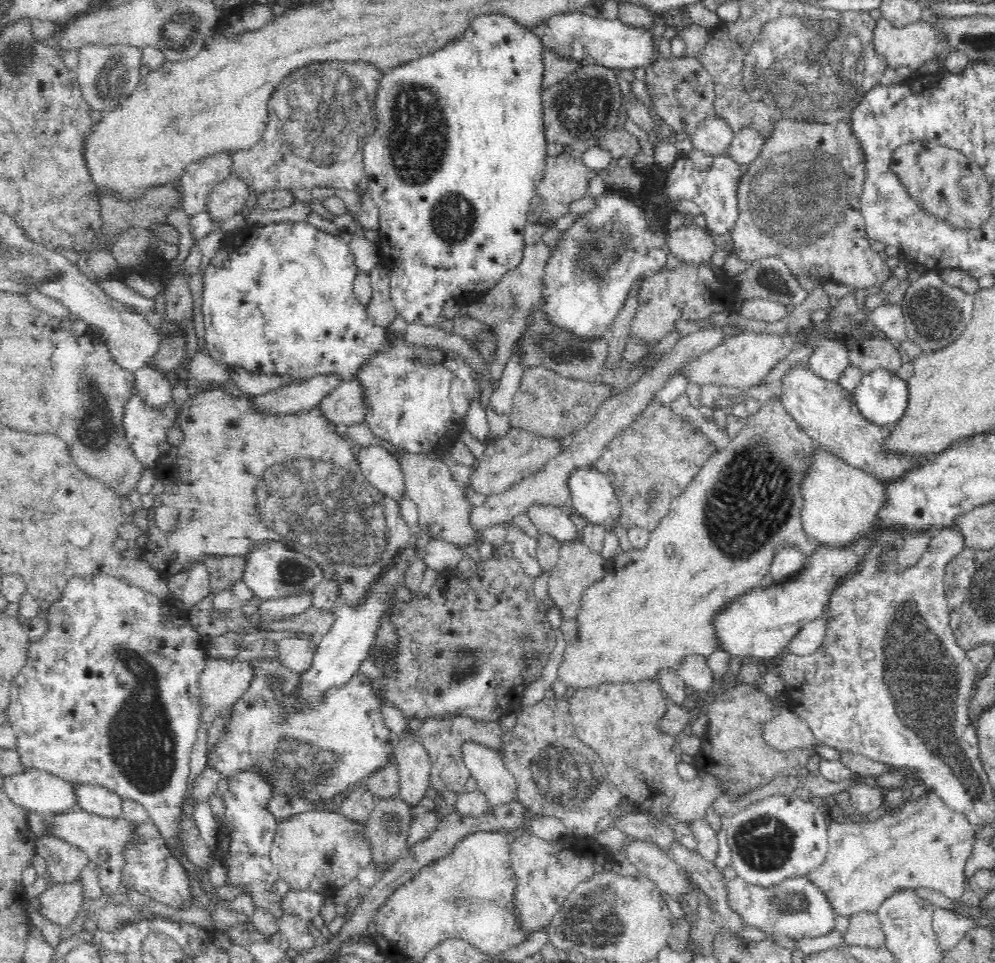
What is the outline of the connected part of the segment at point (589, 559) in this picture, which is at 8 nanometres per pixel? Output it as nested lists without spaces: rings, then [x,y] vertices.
[[[581,538],[560,545],[559,560],[549,568],[548,594],[550,602],[560,608],[562,619],[574,620],[580,614],[579,608],[582,606],[585,590],[606,576],[607,561],[599,553],[588,548]]]

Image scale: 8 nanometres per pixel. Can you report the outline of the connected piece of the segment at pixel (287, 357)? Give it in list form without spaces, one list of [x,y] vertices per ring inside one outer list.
[[[279,221],[262,227],[247,225],[244,229],[230,236],[216,251],[211,258],[203,275],[203,298],[202,298],[202,320],[204,320],[204,338],[206,339],[206,350],[210,357],[222,362],[226,368],[236,367],[246,370],[251,374],[264,375],[289,375],[296,380],[304,380],[317,375],[338,375],[340,379],[354,378],[359,368],[371,358],[387,338],[387,329],[376,325],[368,316],[366,306],[360,302],[353,293],[352,282],[356,278],[358,268],[354,256],[350,253],[347,236],[335,235],[318,230],[308,221]]]

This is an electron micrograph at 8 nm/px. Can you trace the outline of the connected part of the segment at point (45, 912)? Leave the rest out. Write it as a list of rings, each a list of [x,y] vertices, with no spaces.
[[[80,879],[68,883],[48,883],[48,890],[38,900],[38,912],[46,920],[62,928],[78,920],[85,903]]]

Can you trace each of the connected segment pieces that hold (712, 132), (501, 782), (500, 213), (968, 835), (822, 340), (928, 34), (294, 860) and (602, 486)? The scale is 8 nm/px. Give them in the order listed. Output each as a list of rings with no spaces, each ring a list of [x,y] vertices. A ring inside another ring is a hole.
[[[712,110],[704,120],[698,122],[691,142],[698,150],[714,156],[729,148],[735,134],[730,123]]]
[[[473,740],[462,744],[462,761],[492,806],[516,799],[516,779],[496,749]]]
[[[490,10],[490,11],[479,11],[478,14],[471,15],[467,19],[467,26],[460,32],[456,34],[450,42],[446,42],[444,46],[440,47],[438,50],[428,52],[416,58],[408,63],[403,63],[400,66],[391,67],[390,69],[382,72],[382,78],[379,79],[378,90],[375,91],[374,96],[374,109],[376,126],[371,134],[371,138],[367,140],[363,147],[365,172],[368,175],[368,188],[366,192],[372,197],[376,208],[378,209],[378,216],[380,218],[380,230],[382,234],[386,236],[386,242],[388,242],[388,248],[390,252],[396,250],[398,254],[392,254],[392,260],[390,262],[390,299],[392,299],[392,305],[396,309],[397,314],[405,320],[407,324],[425,324],[430,326],[430,324],[437,324],[440,320],[440,312],[442,312],[442,307],[449,300],[453,299],[455,302],[459,303],[457,298],[460,296],[467,296],[468,298],[476,298],[484,294],[491,287],[496,287],[500,282],[500,279],[509,273],[514,266],[518,266],[518,262],[522,260],[522,250],[524,250],[524,226],[528,223],[527,214],[531,206],[531,200],[536,195],[536,184],[540,182],[543,177],[544,169],[546,166],[546,161],[549,158],[546,156],[546,134],[545,126],[543,121],[543,74],[544,74],[544,61],[543,54],[545,52],[545,46],[541,41],[541,36],[537,35],[537,31],[532,29],[532,26],[525,26],[521,22],[518,22],[516,18],[512,18],[509,14],[505,14],[504,10]]]
[[[930,789],[920,800],[905,800],[899,809],[888,811],[876,822],[829,821],[828,855],[807,878],[824,891],[838,915],[876,913],[886,897],[902,889],[931,888],[953,901],[966,891],[964,866],[972,855],[977,831],[966,815],[950,809]]]
[[[814,324],[804,327],[798,334],[802,335],[800,347],[810,346],[809,370],[823,380],[838,382],[850,366],[848,341],[836,336],[832,340],[827,326],[818,328]]]
[[[882,17],[877,20],[873,32],[875,49],[886,57],[890,69],[907,67],[917,72],[920,66],[935,58],[939,40],[932,23],[922,19],[898,27]]]
[[[314,810],[303,814],[294,814],[285,820],[279,820],[273,846],[269,856],[279,879],[290,885],[290,888],[322,893],[326,896],[357,880],[361,869],[371,864],[371,845],[364,835],[365,824],[355,824],[341,816],[336,810]]]
[[[592,467],[580,468],[568,480],[571,500],[569,505],[588,522],[607,531],[619,524],[621,502],[609,476]]]

